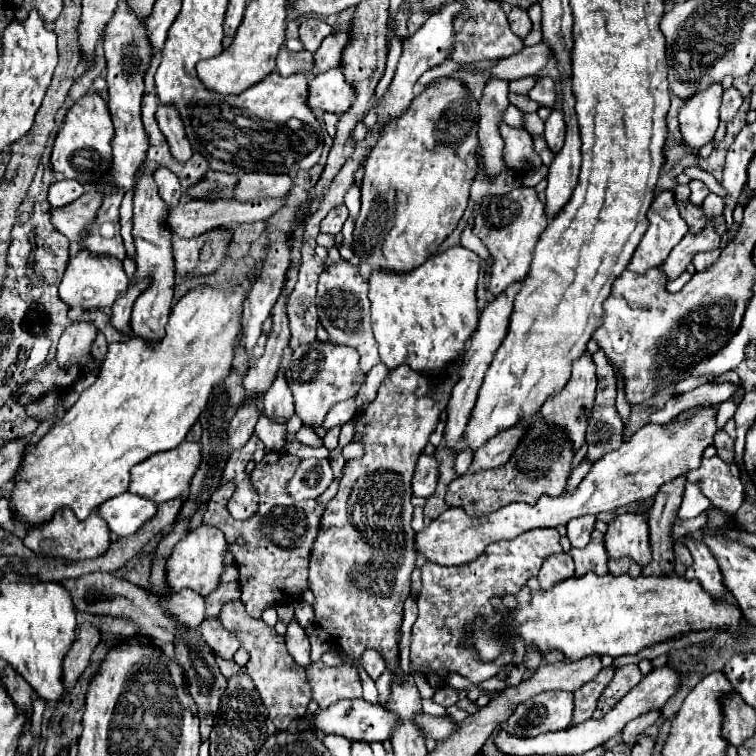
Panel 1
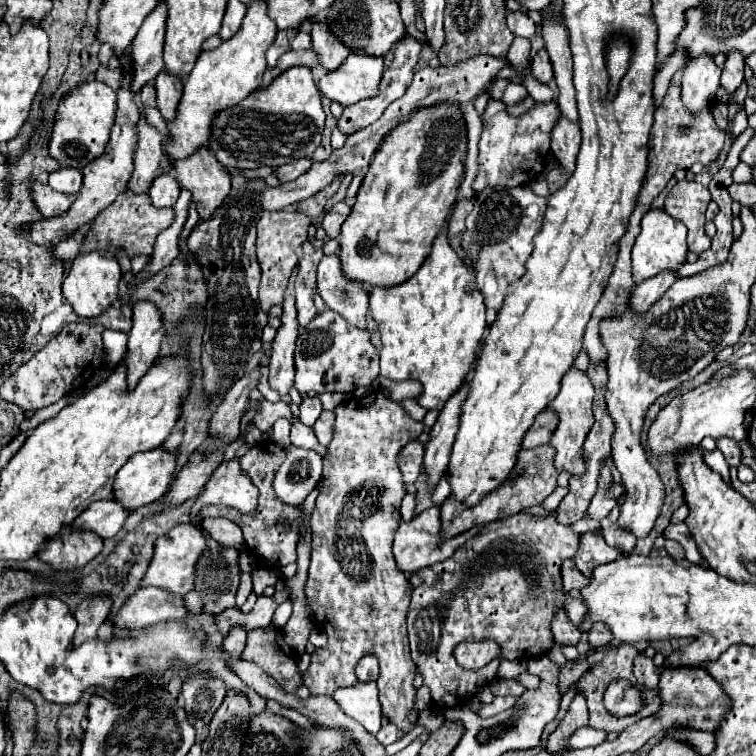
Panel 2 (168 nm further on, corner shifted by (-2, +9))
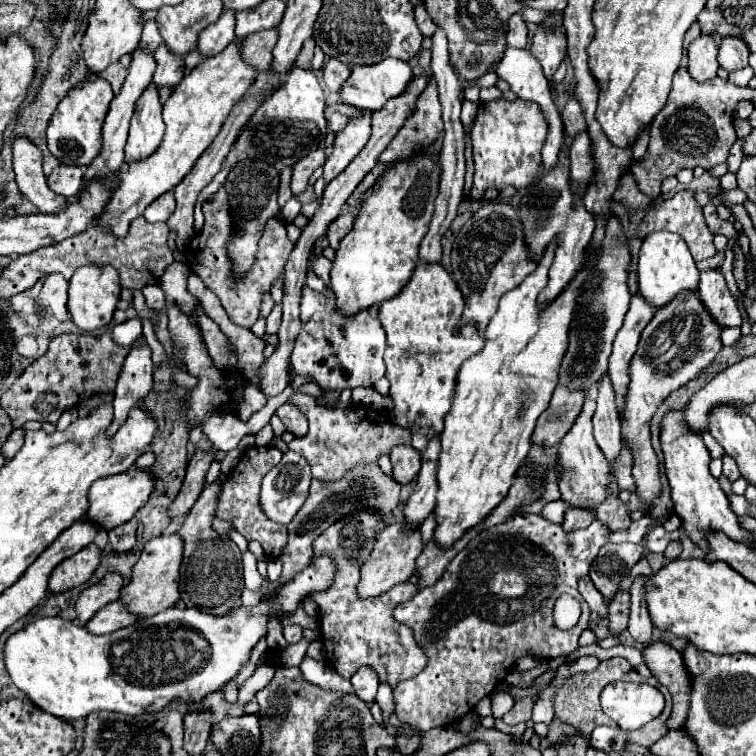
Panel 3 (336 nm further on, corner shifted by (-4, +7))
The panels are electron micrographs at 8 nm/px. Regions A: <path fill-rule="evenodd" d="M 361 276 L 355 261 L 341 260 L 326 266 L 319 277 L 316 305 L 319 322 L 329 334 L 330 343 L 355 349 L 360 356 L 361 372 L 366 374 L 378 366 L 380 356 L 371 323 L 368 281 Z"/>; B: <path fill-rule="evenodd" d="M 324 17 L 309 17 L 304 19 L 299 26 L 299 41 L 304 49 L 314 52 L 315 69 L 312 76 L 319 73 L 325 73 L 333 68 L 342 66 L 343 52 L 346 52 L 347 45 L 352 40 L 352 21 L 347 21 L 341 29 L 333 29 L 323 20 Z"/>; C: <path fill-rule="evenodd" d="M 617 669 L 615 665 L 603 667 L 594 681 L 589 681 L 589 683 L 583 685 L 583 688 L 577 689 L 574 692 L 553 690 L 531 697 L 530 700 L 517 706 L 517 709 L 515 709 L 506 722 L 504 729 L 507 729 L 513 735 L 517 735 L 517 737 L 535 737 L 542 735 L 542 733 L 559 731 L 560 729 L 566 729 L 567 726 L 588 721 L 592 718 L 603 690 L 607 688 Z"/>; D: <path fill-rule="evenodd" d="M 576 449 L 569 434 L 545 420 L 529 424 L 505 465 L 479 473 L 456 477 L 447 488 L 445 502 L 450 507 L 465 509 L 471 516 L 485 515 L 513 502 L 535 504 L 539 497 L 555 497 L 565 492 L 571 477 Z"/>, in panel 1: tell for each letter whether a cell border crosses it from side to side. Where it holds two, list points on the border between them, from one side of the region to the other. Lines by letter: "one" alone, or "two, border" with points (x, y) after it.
A: one
B: two, border (334, 30), (320, 42), (320, 45), (314, 52)
C: two, border (573, 692), (573, 708), (572, 724)
D: one

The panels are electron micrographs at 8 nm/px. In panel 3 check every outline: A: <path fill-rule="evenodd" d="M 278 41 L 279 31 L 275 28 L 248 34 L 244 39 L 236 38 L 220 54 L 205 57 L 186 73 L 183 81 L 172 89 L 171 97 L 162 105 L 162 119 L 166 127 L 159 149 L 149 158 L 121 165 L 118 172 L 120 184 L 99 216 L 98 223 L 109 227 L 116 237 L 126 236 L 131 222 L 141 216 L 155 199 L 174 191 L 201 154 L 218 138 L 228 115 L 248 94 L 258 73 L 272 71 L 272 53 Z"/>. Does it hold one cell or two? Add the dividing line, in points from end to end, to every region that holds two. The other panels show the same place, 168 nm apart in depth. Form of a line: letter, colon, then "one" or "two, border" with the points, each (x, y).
A: two, border (243, 39), (239, 47), (239, 53), (258, 72)

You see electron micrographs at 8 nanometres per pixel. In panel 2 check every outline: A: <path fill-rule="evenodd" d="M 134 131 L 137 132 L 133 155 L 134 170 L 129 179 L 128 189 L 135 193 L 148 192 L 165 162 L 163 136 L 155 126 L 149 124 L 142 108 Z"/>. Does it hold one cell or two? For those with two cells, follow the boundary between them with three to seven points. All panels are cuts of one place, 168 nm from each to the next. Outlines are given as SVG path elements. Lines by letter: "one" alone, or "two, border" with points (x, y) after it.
A: one

